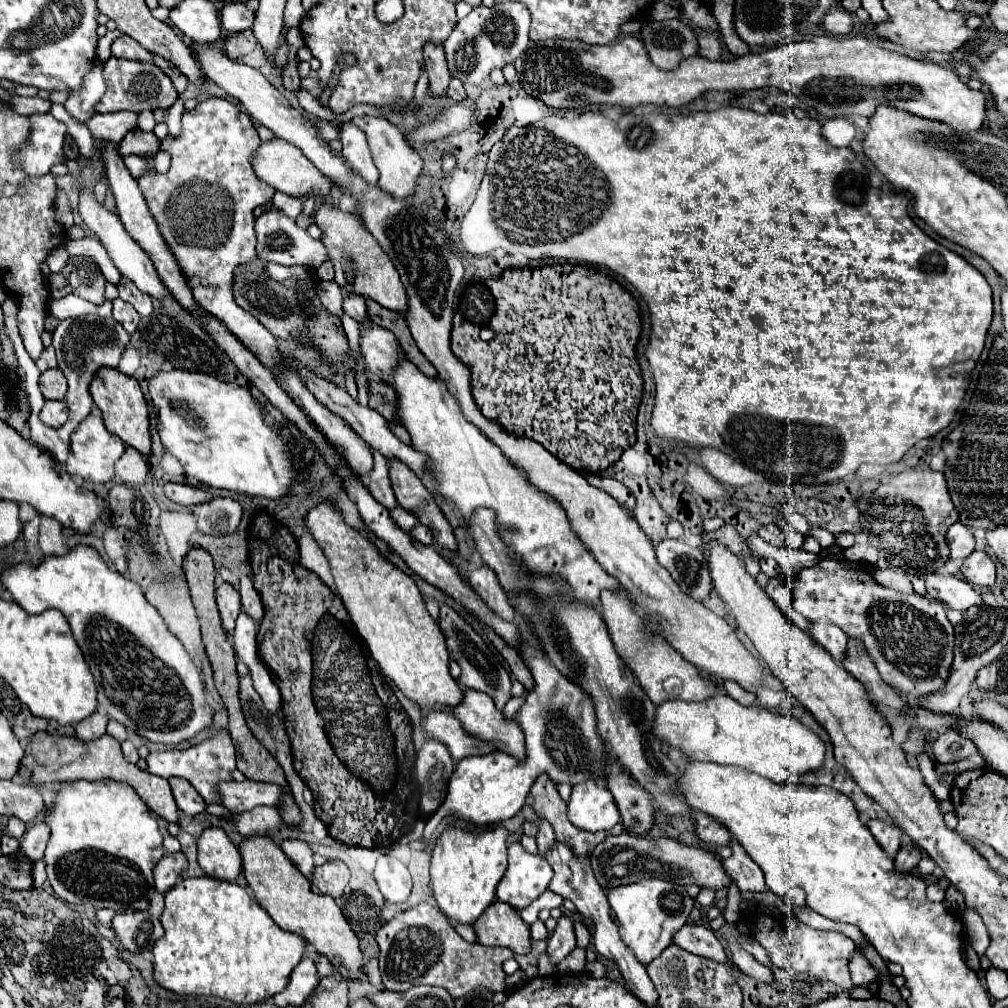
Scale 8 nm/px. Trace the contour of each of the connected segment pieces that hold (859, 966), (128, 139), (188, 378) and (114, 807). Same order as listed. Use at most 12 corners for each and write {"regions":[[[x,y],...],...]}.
{"regions":[[[860,948],[848,962],[854,986],[868,984],[878,978],[872,964]],[[132,130],[118,146],[122,156],[152,154],[158,138],[152,132]],[[150,380],[158,434],[212,488],[280,498],[290,444],[246,388]],[[114,780],[60,782],[44,862],[66,904],[148,910],[162,834]]]}

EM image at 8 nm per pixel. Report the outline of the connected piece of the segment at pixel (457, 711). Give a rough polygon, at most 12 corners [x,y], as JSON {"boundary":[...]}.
{"boundary":[[488,694],[448,708],[474,738],[524,760],[522,730]]}

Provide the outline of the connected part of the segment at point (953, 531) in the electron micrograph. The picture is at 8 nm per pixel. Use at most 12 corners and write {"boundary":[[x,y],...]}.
{"boundary":[[956,522],[948,528],[946,542],[952,560],[974,550],[974,534]]}

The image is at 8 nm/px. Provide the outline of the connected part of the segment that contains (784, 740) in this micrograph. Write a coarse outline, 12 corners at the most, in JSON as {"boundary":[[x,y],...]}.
{"boundary":[[716,692],[656,708],[686,758],[776,784],[816,772],[826,746],[790,714]]}

